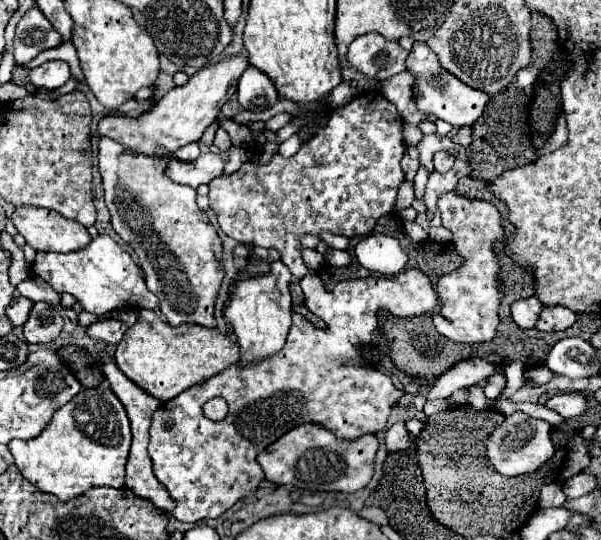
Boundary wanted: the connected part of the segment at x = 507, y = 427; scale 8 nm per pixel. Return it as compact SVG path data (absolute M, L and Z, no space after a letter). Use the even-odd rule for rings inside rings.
M513 413L505 417L503 425L493 431L493 435L487 439L485 445L487 445L487 457L491 459L493 467L503 475L531 473L547 459L551 459L555 453L555 447L551 443L551 425L547 421L533 419L525 413Z

